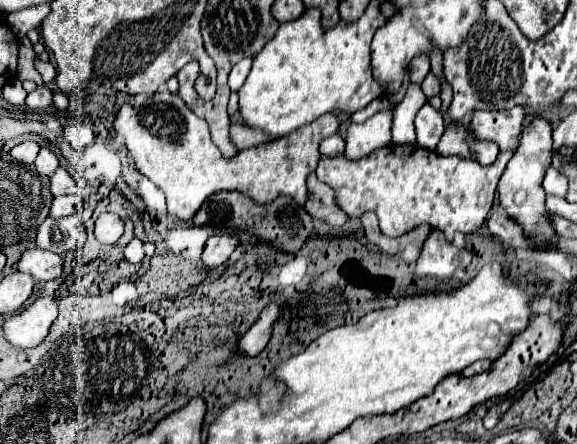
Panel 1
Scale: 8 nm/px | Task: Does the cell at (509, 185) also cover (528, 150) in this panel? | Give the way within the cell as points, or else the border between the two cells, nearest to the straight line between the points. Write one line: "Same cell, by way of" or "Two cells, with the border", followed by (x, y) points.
Same cell, by way of (529, 170)

